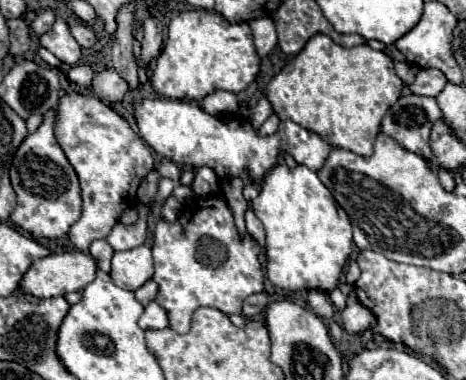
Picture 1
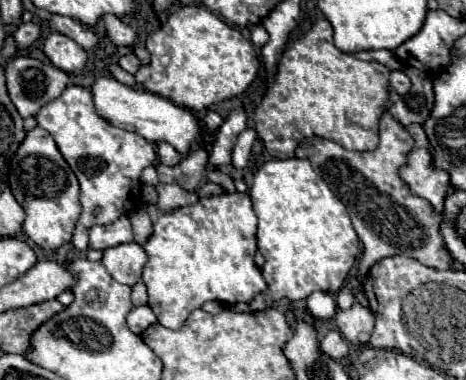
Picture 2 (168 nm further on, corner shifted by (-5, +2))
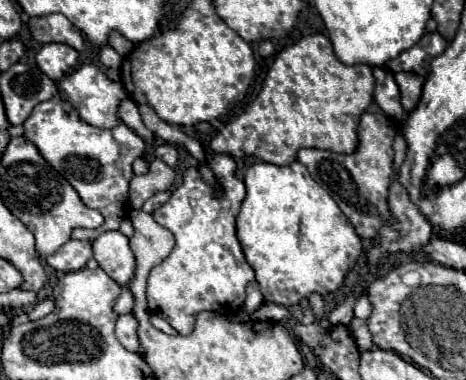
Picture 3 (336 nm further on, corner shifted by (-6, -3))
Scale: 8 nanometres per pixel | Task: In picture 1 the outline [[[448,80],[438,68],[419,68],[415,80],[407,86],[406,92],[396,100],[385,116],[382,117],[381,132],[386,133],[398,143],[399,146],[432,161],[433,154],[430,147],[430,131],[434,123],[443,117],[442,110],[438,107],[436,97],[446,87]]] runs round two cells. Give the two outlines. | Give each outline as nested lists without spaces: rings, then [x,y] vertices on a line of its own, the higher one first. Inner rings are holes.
[[[419,68],[407,90],[416,95],[435,97],[446,87],[448,80],[438,68]]]
[[[406,90],[403,95],[396,100],[385,116],[382,117],[381,132],[386,133],[398,143],[399,146],[432,161],[433,154],[430,147],[430,131],[434,123],[443,117],[442,110],[438,107],[436,97],[420,96]]]

